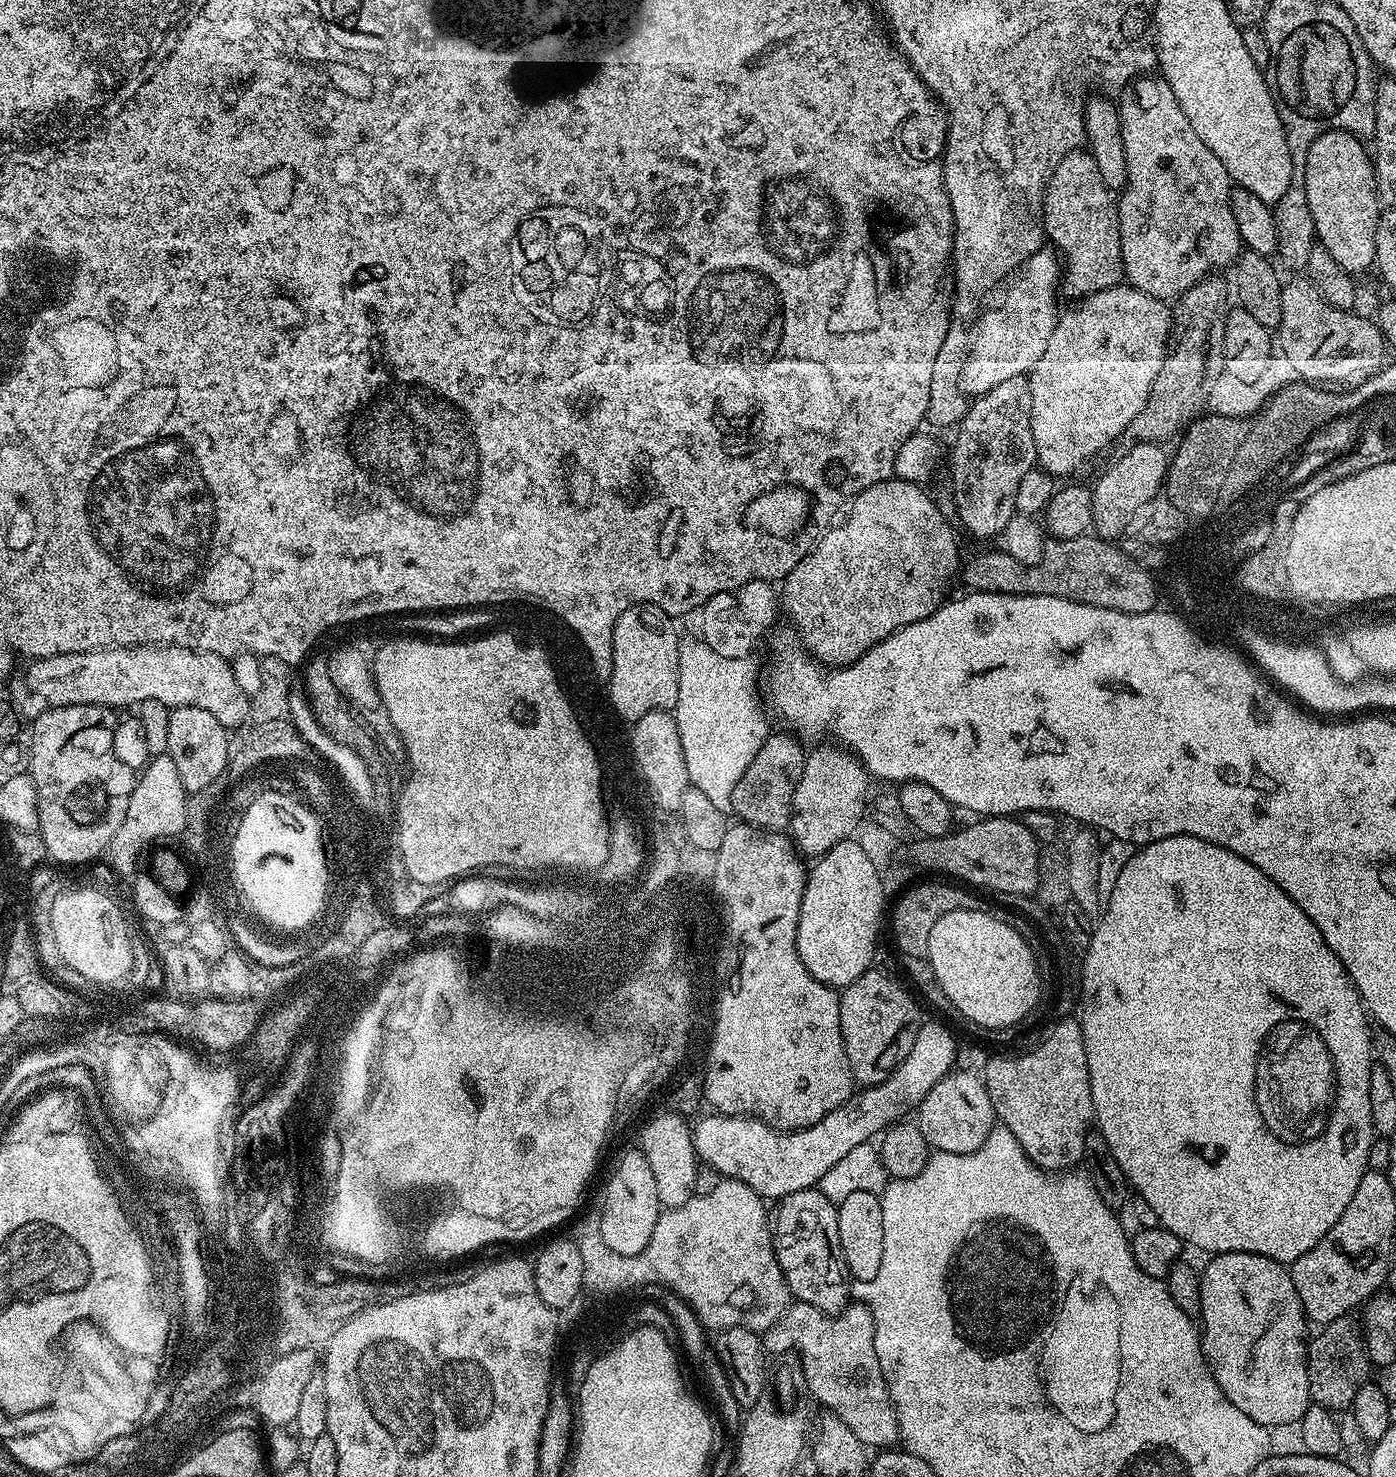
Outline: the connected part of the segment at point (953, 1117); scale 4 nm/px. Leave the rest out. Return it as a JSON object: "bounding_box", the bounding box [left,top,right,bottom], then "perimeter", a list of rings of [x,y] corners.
{"bounding_box":[914,1071,997,1154],"perimeter":[[[960,1071],[949,1072],[915,1109],[914,1123],[922,1138],[926,1138],[929,1149],[950,1154],[970,1154],[984,1145],[997,1123],[996,1111],[983,1079],[977,1073],[975,1076],[972,1072]]]}

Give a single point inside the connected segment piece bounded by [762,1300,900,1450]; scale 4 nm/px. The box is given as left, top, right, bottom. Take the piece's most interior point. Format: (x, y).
(837, 1351)

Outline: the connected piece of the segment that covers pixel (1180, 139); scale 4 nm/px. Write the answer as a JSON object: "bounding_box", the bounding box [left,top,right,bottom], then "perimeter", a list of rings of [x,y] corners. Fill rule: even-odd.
{"bounding_box":[1116,74,1240,302],"perimeter":[[[1145,74],[1128,81],[1119,93],[1118,107],[1128,175],[1128,183],[1116,200],[1123,279],[1147,296],[1168,302],[1205,277],[1211,277],[1217,271],[1215,268],[1227,269],[1240,255],[1240,235],[1228,201],[1234,181],[1214,150],[1198,138],[1194,126],[1190,126],[1190,118],[1186,118],[1182,106],[1178,106],[1178,98],[1174,98],[1174,90],[1170,90],[1163,76]]]}

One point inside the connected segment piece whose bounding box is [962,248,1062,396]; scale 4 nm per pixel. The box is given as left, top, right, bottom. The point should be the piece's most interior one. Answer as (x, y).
(1009, 338)

